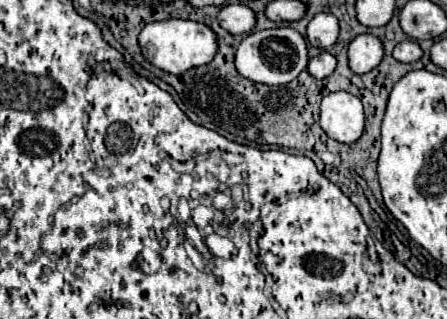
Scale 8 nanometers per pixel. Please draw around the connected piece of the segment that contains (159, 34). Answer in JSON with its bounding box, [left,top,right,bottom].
[140,19,218,75]

